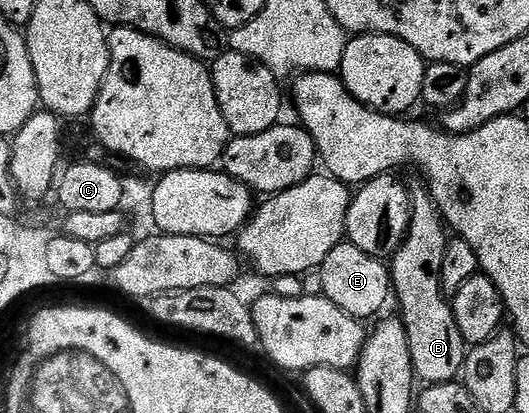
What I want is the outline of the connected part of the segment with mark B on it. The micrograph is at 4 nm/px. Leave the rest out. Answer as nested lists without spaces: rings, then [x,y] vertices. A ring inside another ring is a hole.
[[[423,189],[412,190],[411,224],[407,239],[399,246],[389,266],[394,298],[399,298],[403,306],[401,318],[407,327],[413,369],[416,376],[427,385],[458,380],[469,350],[461,337],[461,329],[457,329],[455,314],[448,296],[443,294],[439,280],[448,238],[448,228],[430,195]]]

